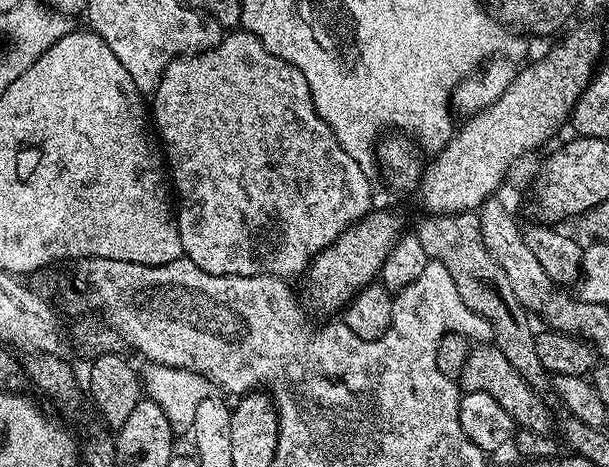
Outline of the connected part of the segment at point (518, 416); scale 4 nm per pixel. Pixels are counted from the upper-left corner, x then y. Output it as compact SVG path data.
M477 343L470 348L467 363L463 363L459 385L465 393L491 395L491 399L495 399L495 403L499 403L499 407L503 407L503 411L511 415L514 426L535 432L539 436L550 436L554 432L553 413L545 406L545 401L541 398L544 396L534 391L523 379L523 375L519 375L519 371L515 371L515 367L507 363L503 351L499 351L496 344Z

